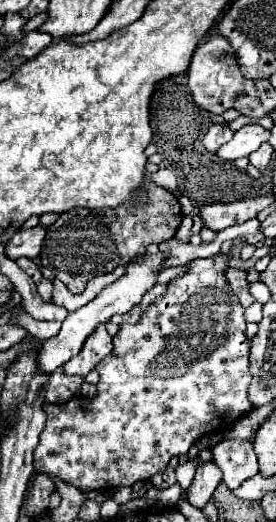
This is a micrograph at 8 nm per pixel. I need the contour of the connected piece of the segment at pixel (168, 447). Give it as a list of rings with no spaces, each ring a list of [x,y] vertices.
[[[215,255],[191,261],[189,271],[167,285],[167,293],[149,305],[137,325],[121,327],[113,337],[111,355],[95,367],[101,375],[95,399],[75,397],[61,405],[43,405],[47,421],[35,449],[37,471],[57,475],[81,491],[85,487],[85,491],[131,487],[137,481],[149,481],[155,473],[163,473],[171,457],[185,455],[201,435],[213,433],[225,419],[237,421],[251,411],[247,399],[251,341],[245,337],[243,307],[223,275],[227,259],[227,255]]]

